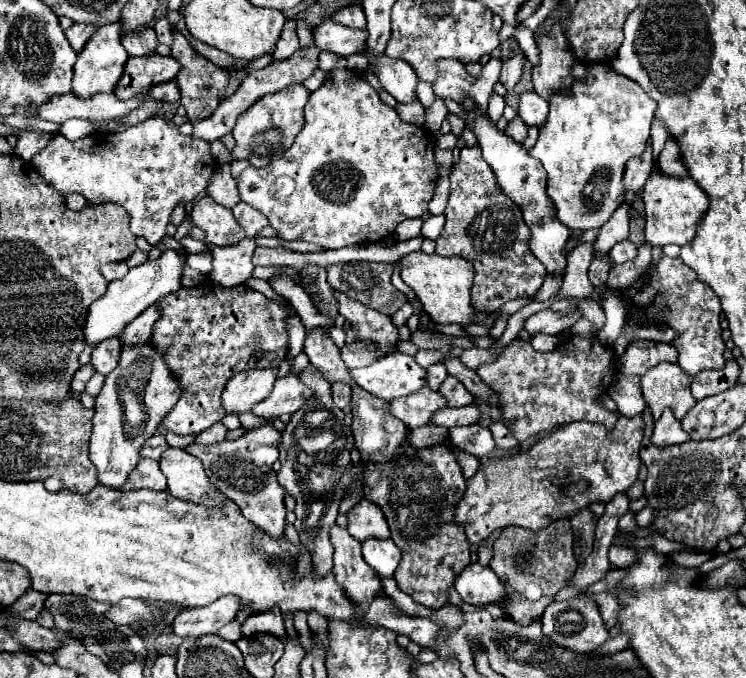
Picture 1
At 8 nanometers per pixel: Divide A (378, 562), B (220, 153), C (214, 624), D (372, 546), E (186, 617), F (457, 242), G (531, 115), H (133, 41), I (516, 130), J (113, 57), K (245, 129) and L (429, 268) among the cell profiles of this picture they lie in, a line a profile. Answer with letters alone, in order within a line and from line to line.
A D
B
C E
F
G
H
I
J
K
L

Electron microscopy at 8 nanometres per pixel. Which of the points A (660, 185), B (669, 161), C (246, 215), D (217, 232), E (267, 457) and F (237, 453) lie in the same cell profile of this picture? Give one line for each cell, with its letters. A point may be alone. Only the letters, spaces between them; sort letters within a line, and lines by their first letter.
A
B
C
D
E F

